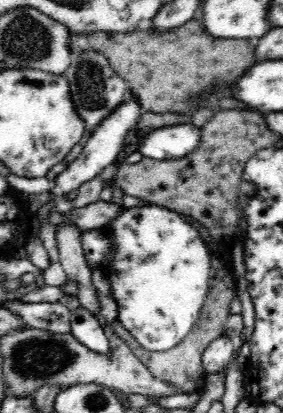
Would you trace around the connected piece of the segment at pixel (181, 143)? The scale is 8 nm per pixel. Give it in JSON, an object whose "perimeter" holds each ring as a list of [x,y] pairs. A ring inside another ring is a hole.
{"perimeter":[[[192,123],[152,129],[141,141],[139,152],[156,160],[175,160],[199,148],[201,129]]]}

